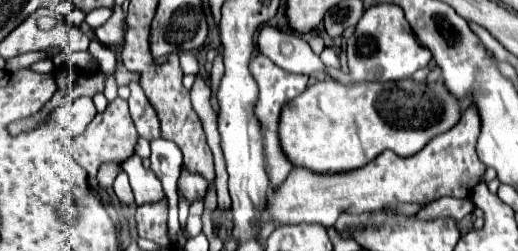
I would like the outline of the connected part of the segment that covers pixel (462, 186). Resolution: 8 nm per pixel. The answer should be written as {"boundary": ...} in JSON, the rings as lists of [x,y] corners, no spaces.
{"boundary":[[[468,105],[454,129],[434,137],[422,151],[412,157],[398,157],[392,151],[380,153],[364,167],[350,169],[346,173],[314,173],[306,167],[294,167],[288,179],[268,199],[264,221],[276,221],[278,225],[320,223],[332,227],[340,211],[364,213],[394,207],[398,203],[430,203],[438,197],[470,197],[476,185],[486,183],[486,165],[478,161],[476,143],[482,121],[474,105]]]}

